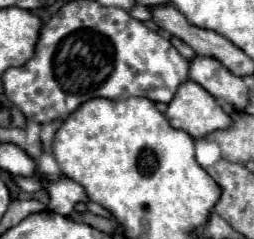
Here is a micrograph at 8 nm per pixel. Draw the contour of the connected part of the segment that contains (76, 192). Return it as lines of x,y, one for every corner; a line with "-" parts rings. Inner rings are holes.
63,174
57,180
47,182
45,190
49,192
49,198
51,198
49,210
59,212
63,216
67,216
69,212
73,212
73,206
77,202
87,202
85,190
77,182
73,182
71,178
67,178

